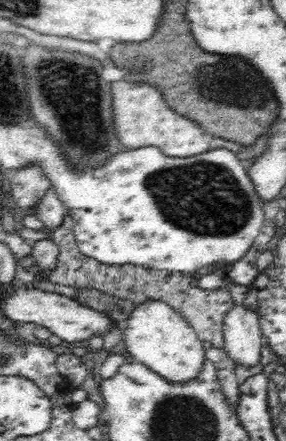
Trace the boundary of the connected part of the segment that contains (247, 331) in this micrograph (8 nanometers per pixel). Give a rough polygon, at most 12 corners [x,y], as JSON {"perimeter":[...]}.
{"perimeter":[[244,303],[223,315],[228,356],[259,362],[265,342],[260,312]]}

